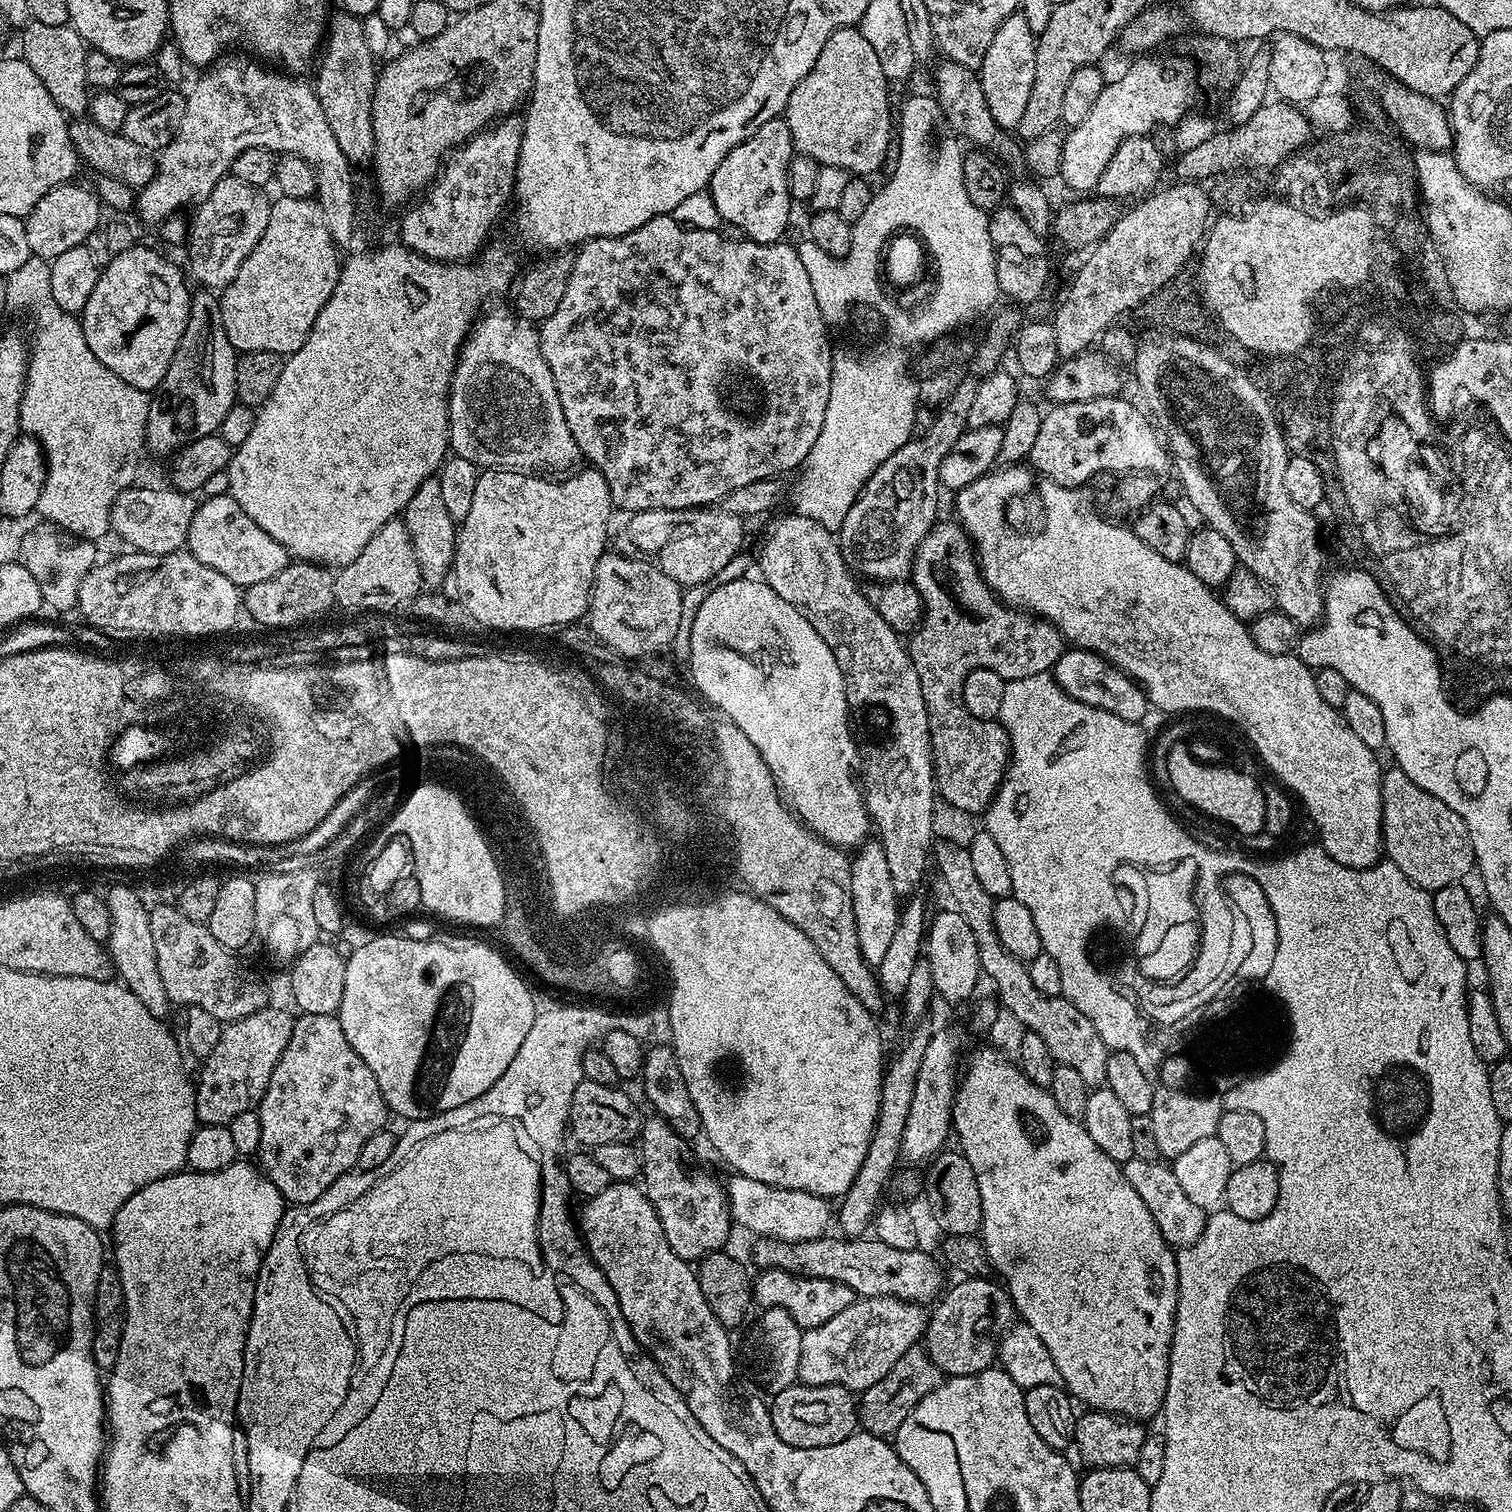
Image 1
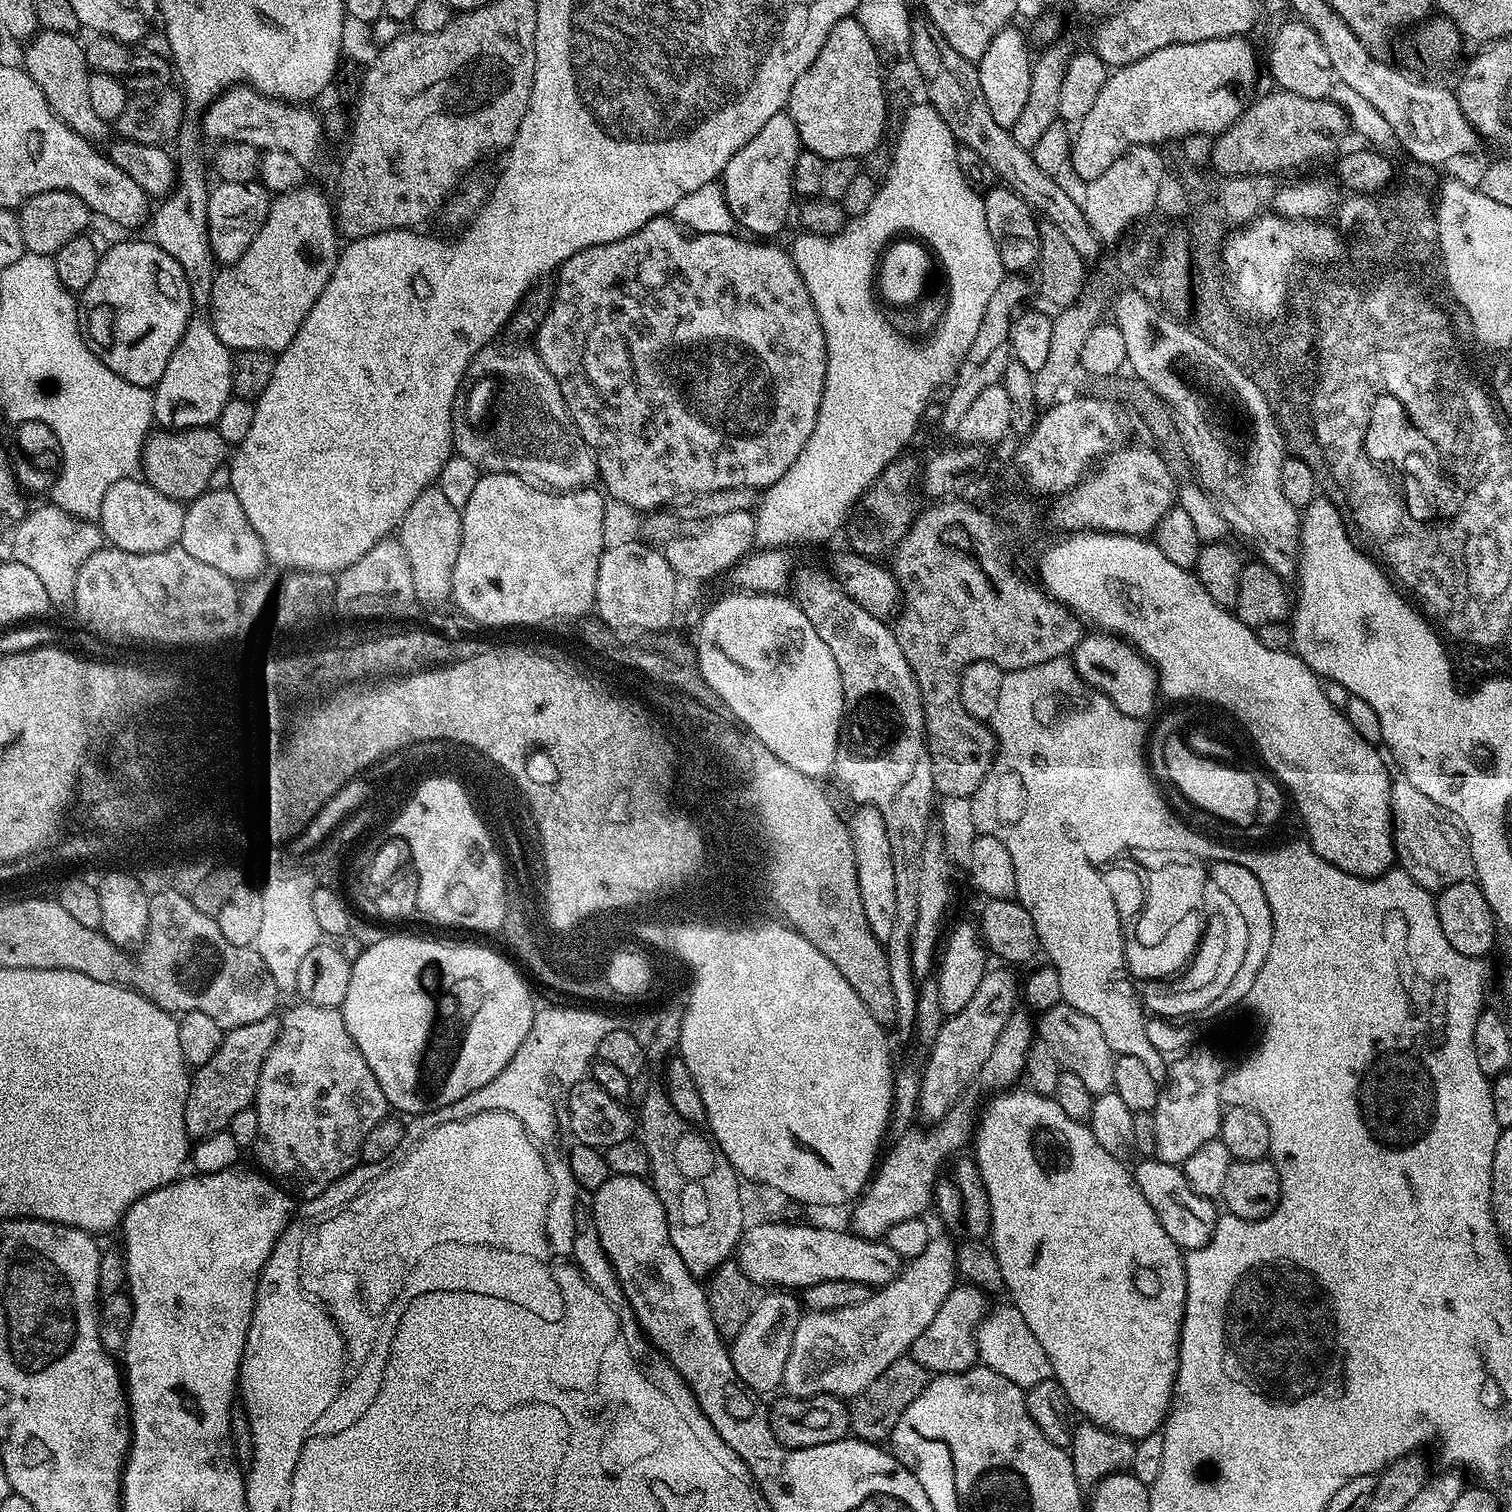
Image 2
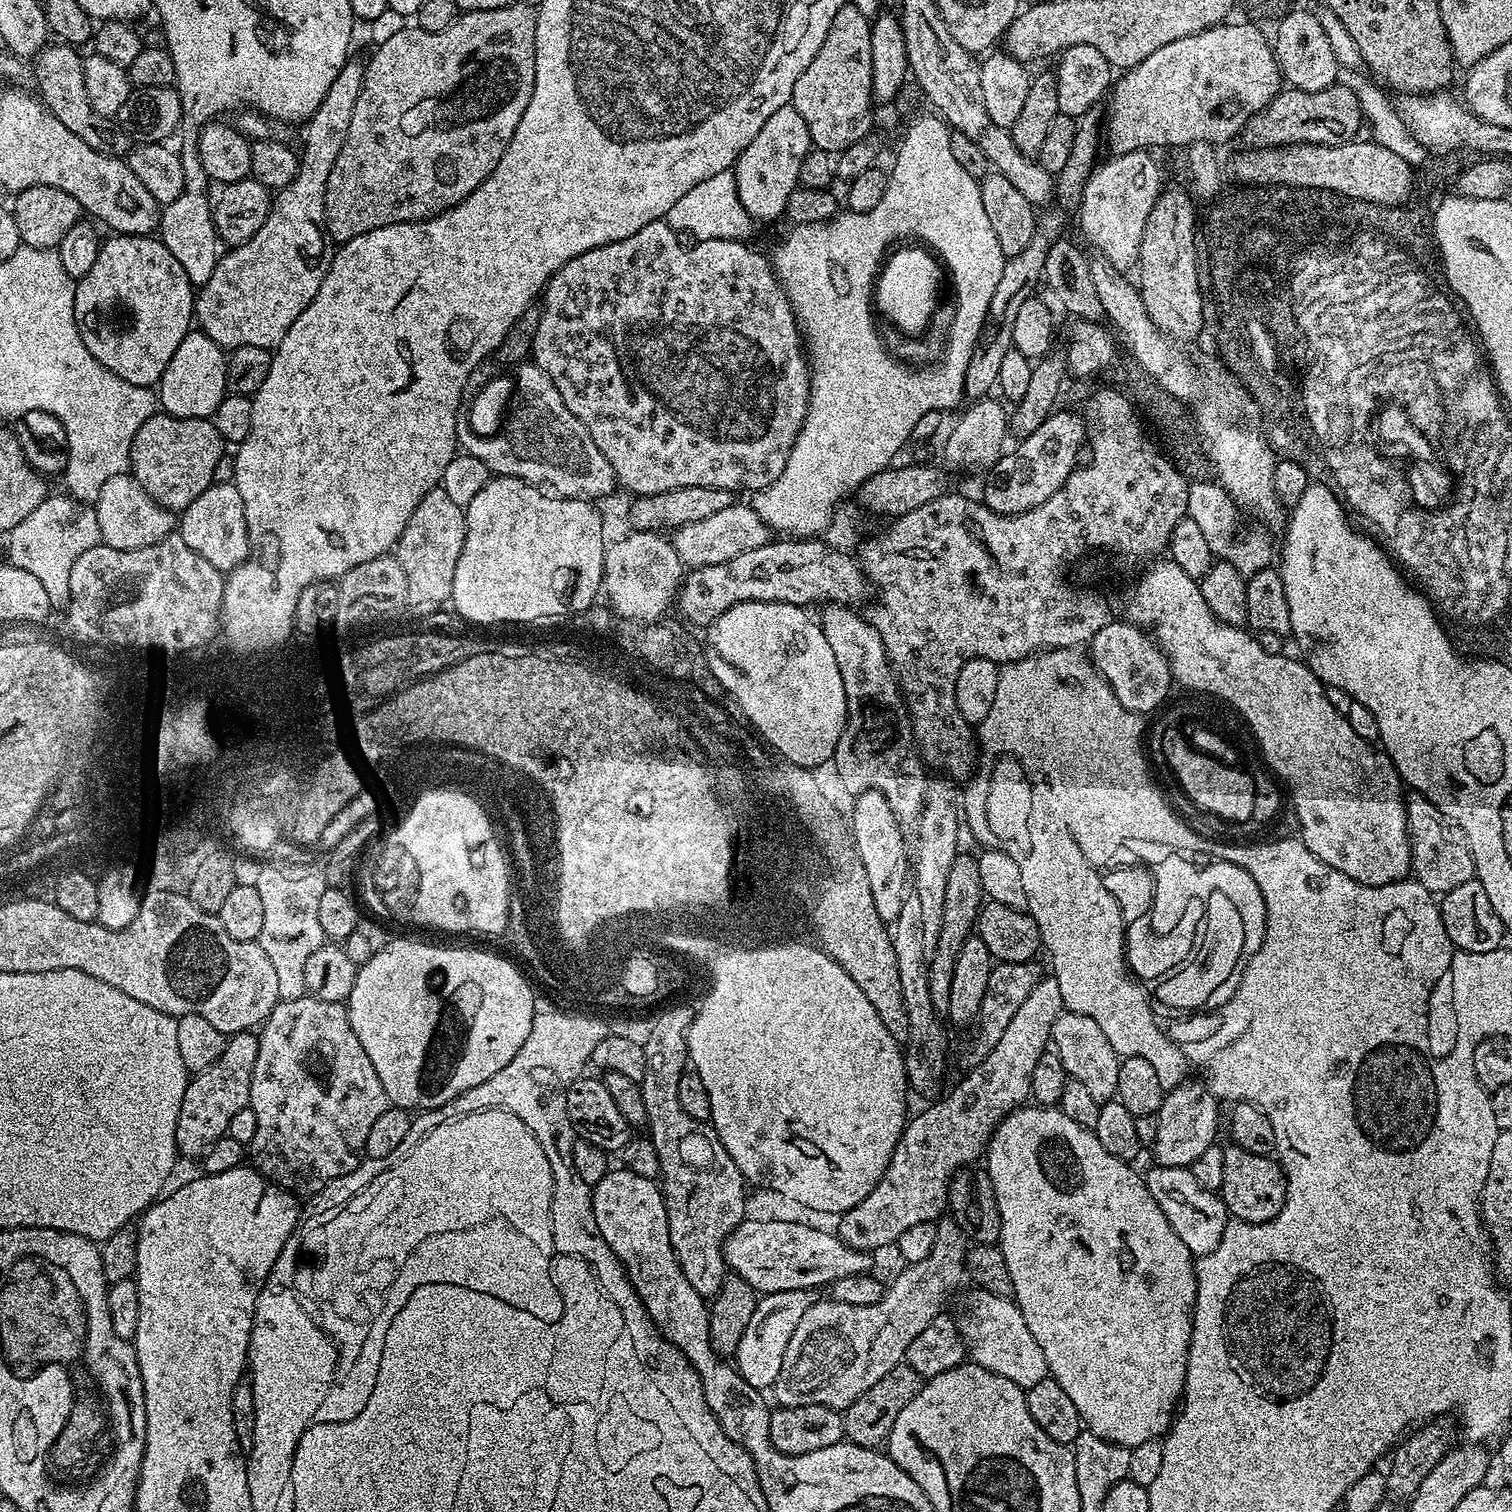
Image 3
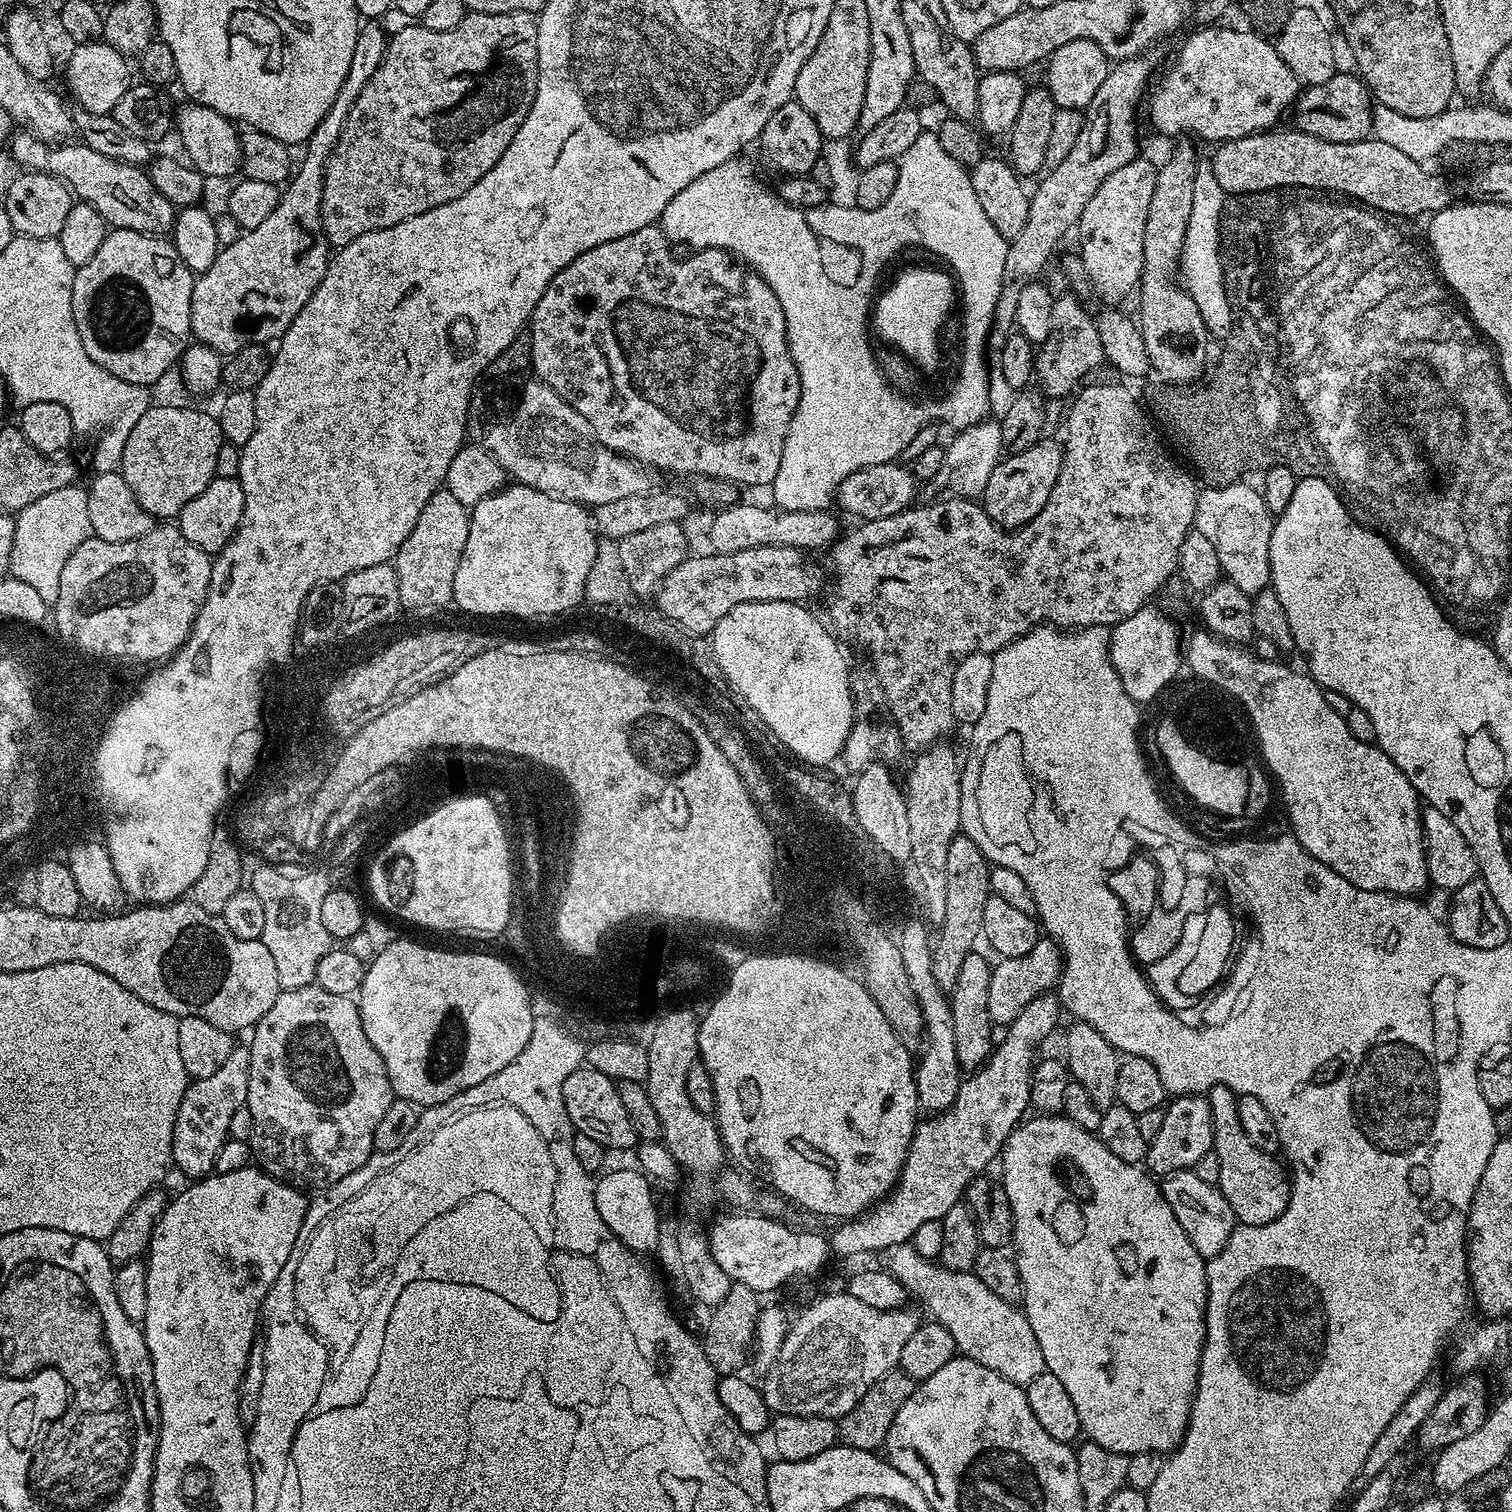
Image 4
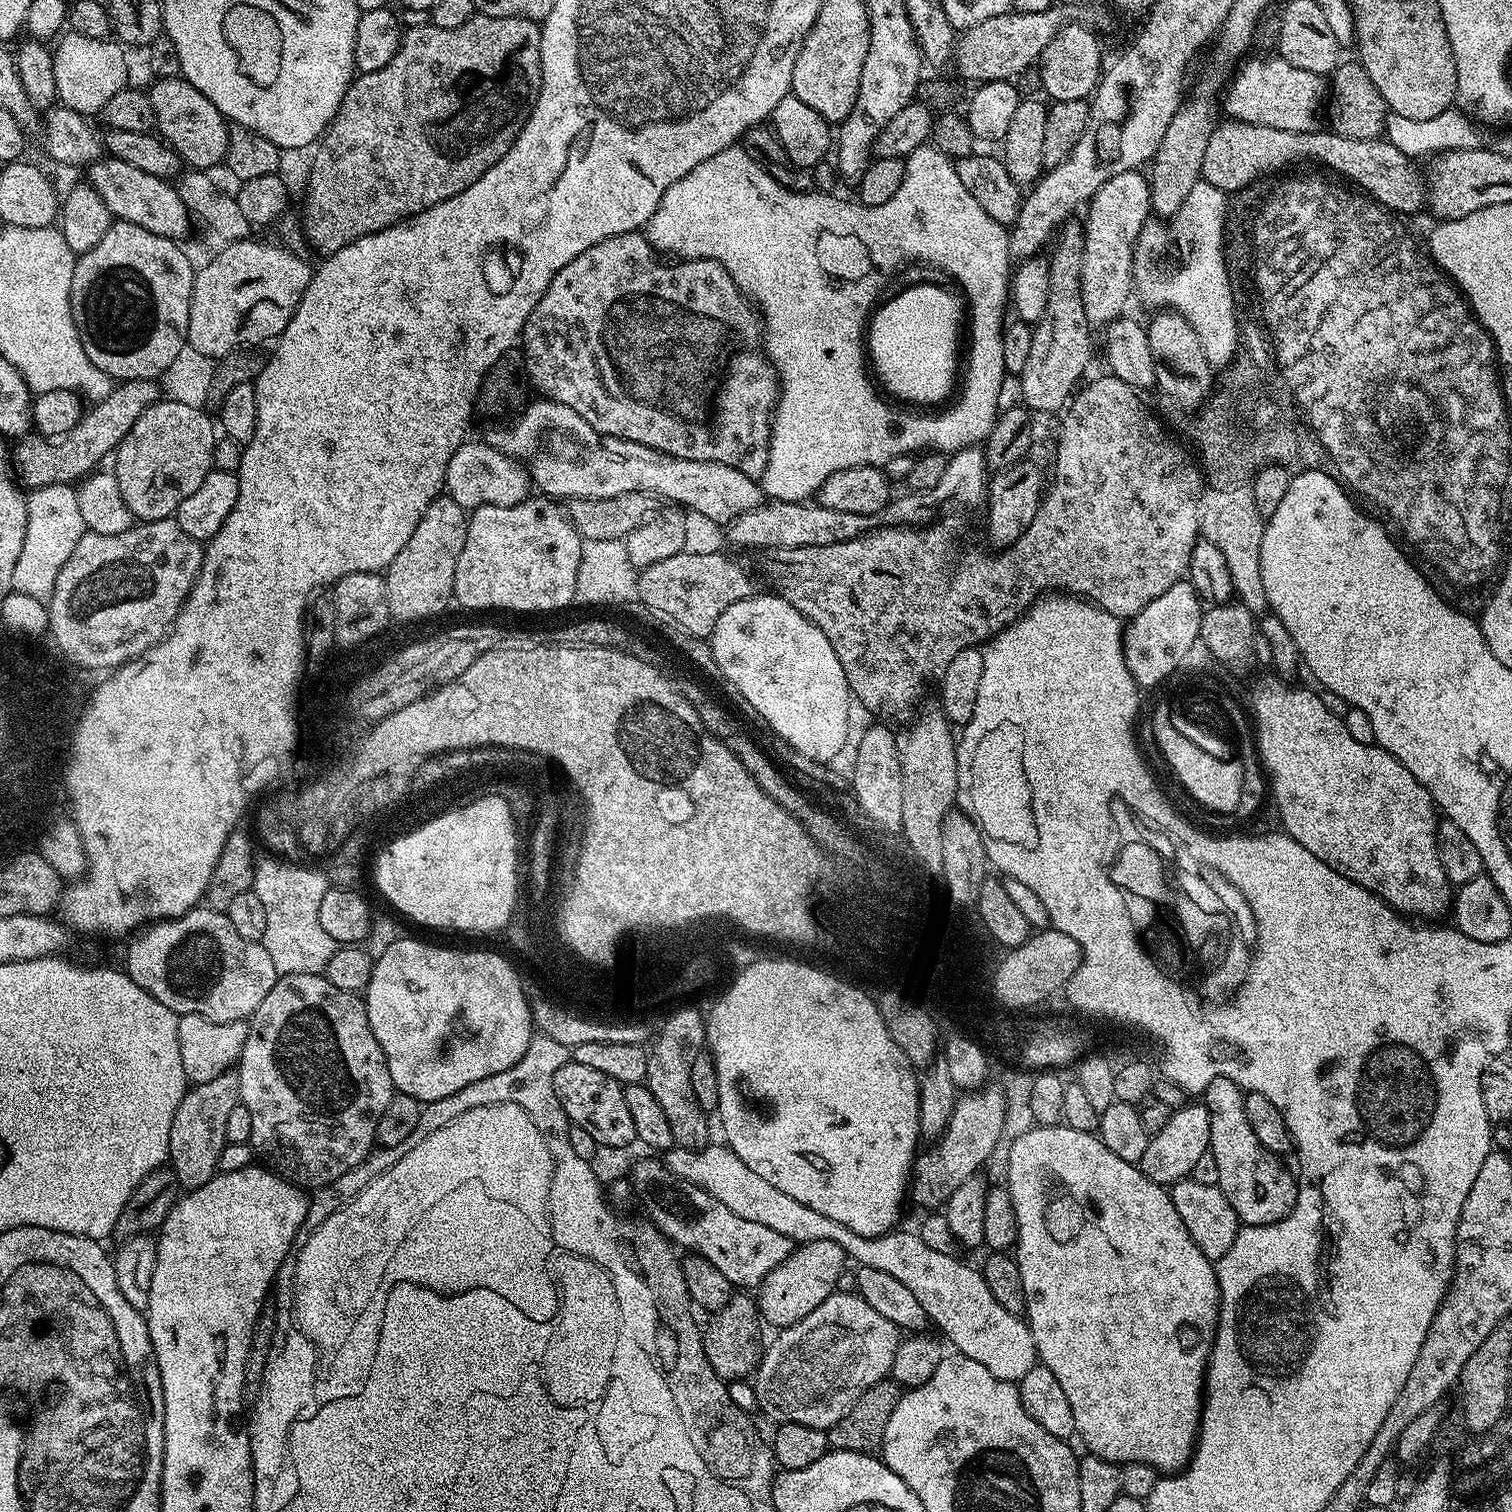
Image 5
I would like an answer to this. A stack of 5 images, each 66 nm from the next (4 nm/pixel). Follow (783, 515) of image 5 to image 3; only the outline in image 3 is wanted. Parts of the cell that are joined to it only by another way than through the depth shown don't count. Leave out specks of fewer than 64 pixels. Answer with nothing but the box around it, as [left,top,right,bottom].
[671,502,769,570]

